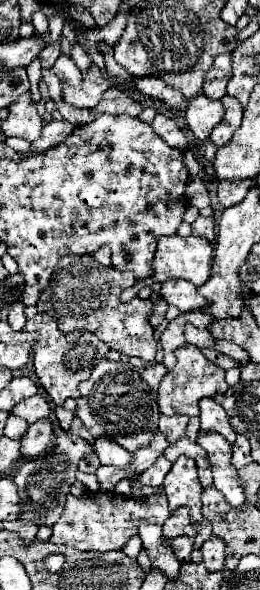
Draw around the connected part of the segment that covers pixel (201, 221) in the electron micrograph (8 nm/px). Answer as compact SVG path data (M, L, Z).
M199 217L191 227L193 227L193 235L205 237L209 243L215 241L215 221L213 221L213 217Z

